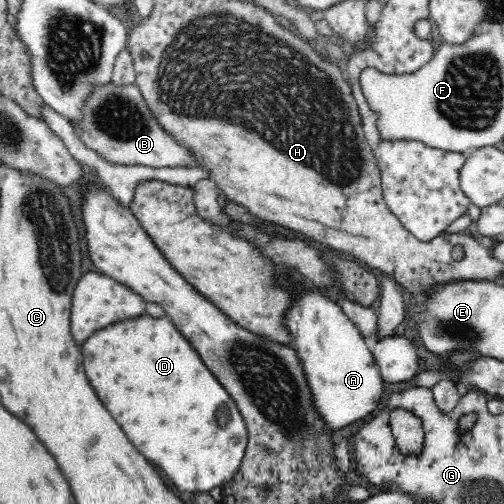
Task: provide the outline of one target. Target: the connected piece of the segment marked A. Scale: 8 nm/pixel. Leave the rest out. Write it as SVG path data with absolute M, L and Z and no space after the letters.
M304 296L286 320L295 335L292 347L302 356L315 404L335 430L374 417L388 388L364 336L341 307L324 296Z

